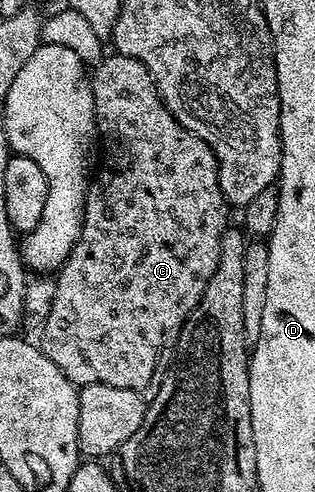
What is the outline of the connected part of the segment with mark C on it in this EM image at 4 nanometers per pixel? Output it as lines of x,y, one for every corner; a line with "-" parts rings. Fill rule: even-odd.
117,53
107,54
100,62
93,64
92,78
90,80
90,88
92,89
92,97
94,98
94,126
96,128
97,138
102,139
102,143
106,146
106,152
102,155
102,168
97,168
96,174
91,178
86,189
86,204
82,210
82,228
78,234
77,241
74,242
74,248
70,250
70,256
66,262
62,264
56,275
56,297
52,297
52,309
48,313
48,321
44,321
44,325
40,328
40,346
43,353
48,357
48,361
52,361
52,365
56,365
56,369
60,369
60,373
64,373
64,377
68,377
68,381
72,381
79,388
87,387
88,385
116,385
116,389
132,389
136,393
140,393
140,397
144,400
152,400
156,397
156,393
160,393
160,385
164,381
166,371
170,368
170,363
174,360
174,350
178,344
178,338
182,332
182,326
186,324
186,318
194,312
196,305
200,301
200,297
204,293
204,285
208,285
208,277
212,277
212,273
216,273
216,261
220,261
220,241
222,235
228,226
226,220
226,211
228,212
228,204
224,193
220,189
220,181
218,180
218,162
212,153
212,149
200,137
196,137
196,133
192,133
188,129
184,129
184,125
180,125
180,121
176,121
176,117
172,117
169,109
162,104
162,98
158,95
158,90
154,84
154,78
148,73
148,69
140,61
136,61
132,57
124,57

